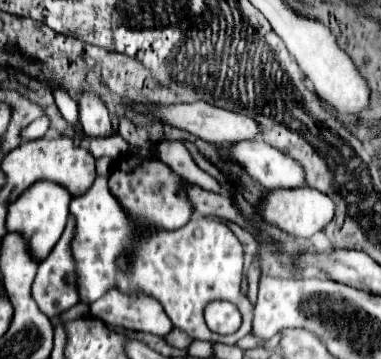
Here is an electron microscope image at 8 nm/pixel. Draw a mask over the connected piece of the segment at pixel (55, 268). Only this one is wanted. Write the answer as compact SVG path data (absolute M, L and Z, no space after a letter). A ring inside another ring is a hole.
M69 218L67 228L51 250L51 254L39 264L39 276L33 282L31 294L41 310L53 318L63 310L69 310L79 302L75 284L75 264L71 258L71 238L73 238L73 218Z

